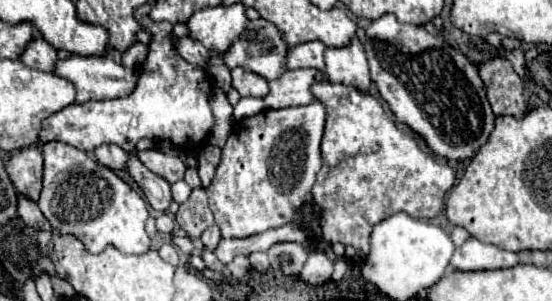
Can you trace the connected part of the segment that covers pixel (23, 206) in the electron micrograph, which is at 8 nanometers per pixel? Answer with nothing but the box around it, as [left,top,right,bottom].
[18,194,52,230]

